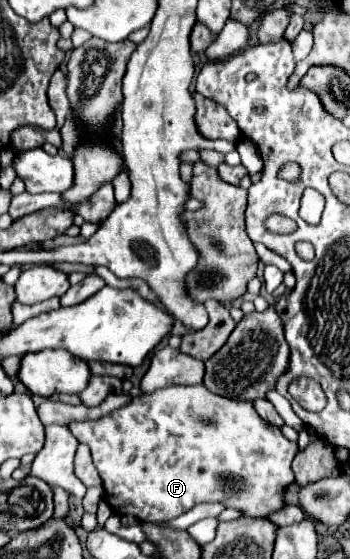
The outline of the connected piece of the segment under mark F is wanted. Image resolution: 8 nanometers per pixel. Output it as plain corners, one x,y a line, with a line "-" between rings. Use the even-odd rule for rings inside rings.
203,384
197,386
169,386
169,388
161,388
153,394
139,394
135,396
129,404
125,404
125,408
117,408
117,412
111,412
109,416
103,416
99,420
87,420
87,422
73,422
69,424
71,434
87,444
91,448
93,454
93,464
99,470
99,476
103,480
103,488
105,488
105,502
109,504
111,498
111,510
119,516
135,516
143,522
167,522
173,520
177,516
181,516
183,512
191,510
195,504
201,502
221,502
227,508
235,508
239,512
243,512
243,516
253,516
253,518
269,518
273,512
279,512
285,506
285,490
287,486
293,482
293,470
291,470
291,460
297,454
297,444
289,442
279,428
263,422
259,418
259,414
253,410
253,404
247,400
229,400
223,396
217,396
213,392
209,392
-
231,478
233,486
225,488
225,480

